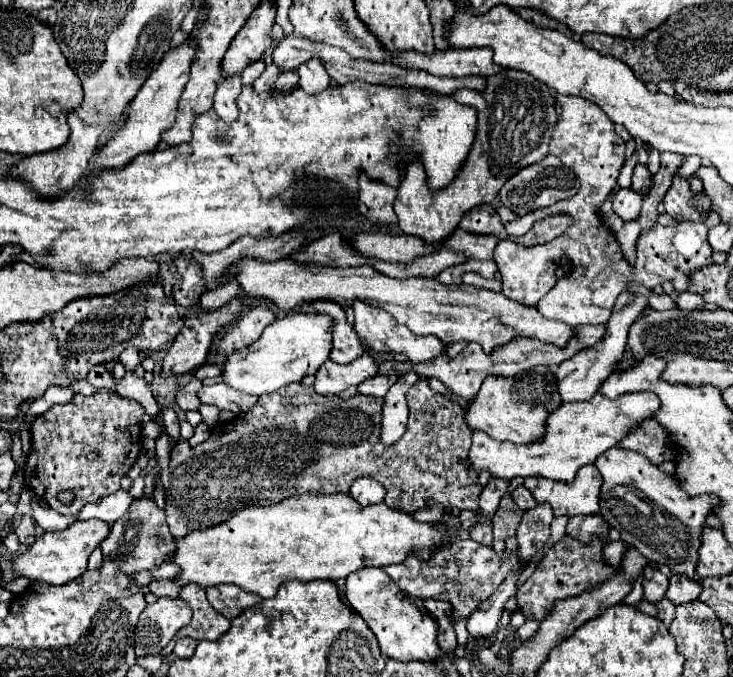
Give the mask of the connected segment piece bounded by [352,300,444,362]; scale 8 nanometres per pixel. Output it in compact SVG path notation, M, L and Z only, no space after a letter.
M358 300L352 304L352 308L356 312L354 328L356 328L358 336L370 346L370 352L380 354L380 352L386 352L386 350L394 350L394 352L408 356L412 362L428 362L432 358L444 354L444 344L436 336L416 336L416 334L412 334L404 324L398 324L394 320L394 316L390 316L386 310L374 308L374 306L358 302Z

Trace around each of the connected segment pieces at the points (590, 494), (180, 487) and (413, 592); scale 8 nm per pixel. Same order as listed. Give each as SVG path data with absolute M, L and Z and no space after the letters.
M594 464L582 466L572 482L546 480L544 476L532 476L524 480L536 502L548 502L554 516L578 516L596 514L602 476Z
M426 378L406 392L406 402L410 410L408 428L406 434L392 446L384 446L380 442L384 406L382 398L358 394L350 400L342 400L336 394L316 394L314 388L304 388L302 384L290 384L282 388L282 392L260 396L252 410L238 414L230 422L218 422L212 428L212 436L196 448L192 448L186 440L180 440L172 450L168 468L164 468L160 474L166 494L164 510L170 534L178 540L194 530L218 526L248 506L276 504L296 494L348 492L350 484L358 476L376 478L386 488L386 504L410 514L436 502L444 504L446 510L452 512L478 510L482 484L478 482L478 472L466 462L472 430L464 420L462 408L442 394L430 390Z
M462 540L462 542L454 542L448 544L446 548L440 548L434 554L434 560L430 560L430 564L418 564L418 560L414 560L414 556L410 556L410 560L406 560L406 564L394 564L394 566L386 566L384 572L398 582L410 596L414 598L436 598L436 600L444 600L452 604L452 622L456 624L462 618L468 618L480 602L484 602L494 590L498 590L498 586L502 584L502 580L520 566L520 556L518 552L494 552L490 546L478 544L474 540Z

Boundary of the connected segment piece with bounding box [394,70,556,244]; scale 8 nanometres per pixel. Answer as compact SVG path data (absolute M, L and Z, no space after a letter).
M504 70L490 76L482 94L462 88L454 92L452 98L478 110L478 132L466 164L448 188L432 192L426 186L424 168L418 162L412 162L394 202L400 230L408 236L418 236L424 244L442 244L442 240L454 234L468 210L492 202L510 176L542 160L548 154L550 136L556 124L556 102L546 84L518 70Z

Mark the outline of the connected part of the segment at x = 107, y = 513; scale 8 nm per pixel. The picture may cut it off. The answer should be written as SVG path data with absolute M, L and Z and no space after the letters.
M118 490L116 494L110 494L94 504L86 504L82 508L82 512L78 514L78 520L88 520L88 518L98 518L98 520L104 520L108 524L116 522L118 518L122 518L130 504L134 502L136 498L130 494L130 492L124 492L124 490Z

